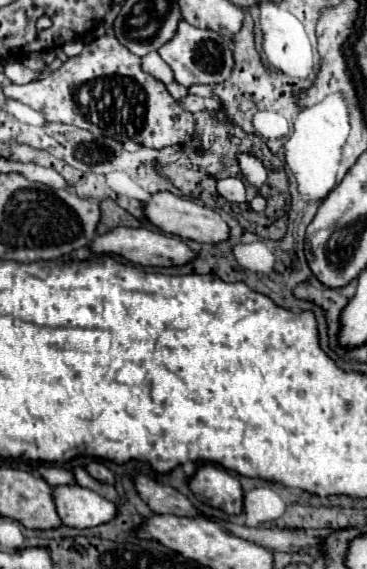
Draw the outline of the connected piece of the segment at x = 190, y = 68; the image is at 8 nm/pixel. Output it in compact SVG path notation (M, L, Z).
M179 21L177 33L173 35L173 39L169 39L165 45L161 45L161 49L157 53L171 67L177 83L181 83L181 85L193 85L193 83L217 85L217 83L225 81L231 73L231 67L233 67L231 51L233 51L231 37L225 37L211 29L193 27L187 21Z

